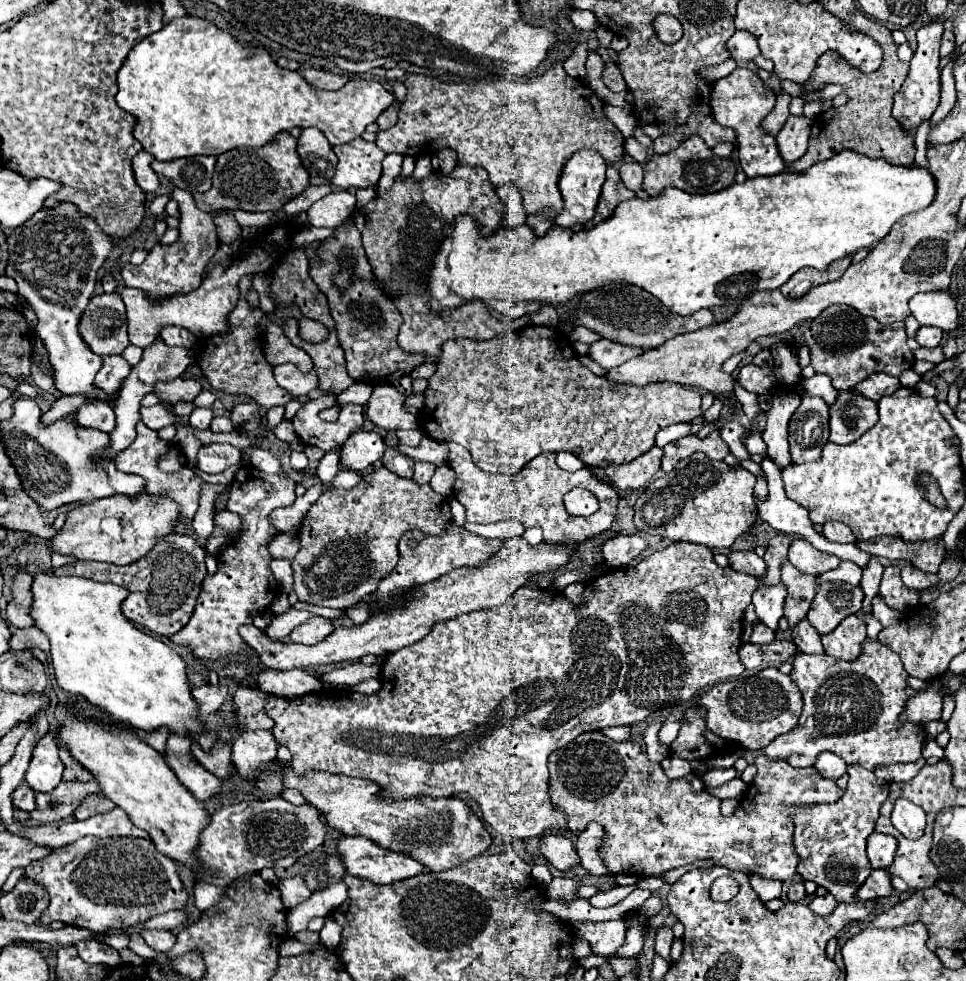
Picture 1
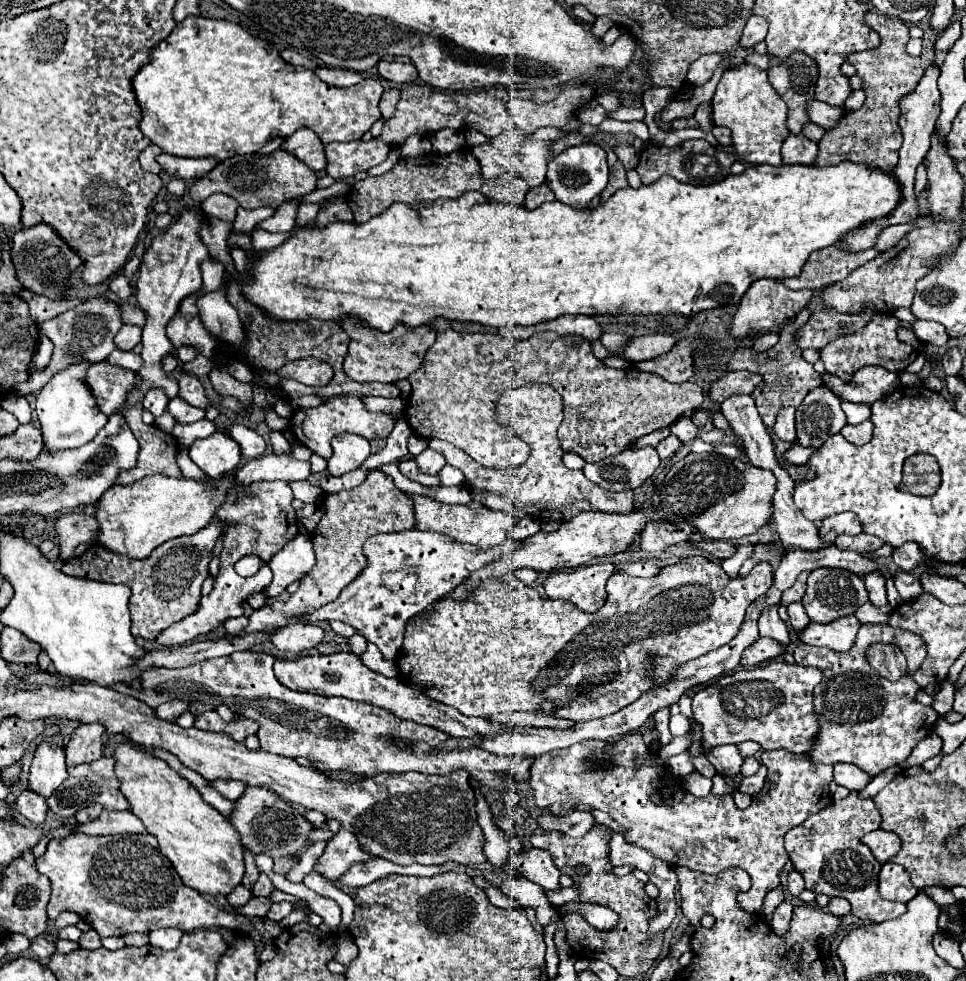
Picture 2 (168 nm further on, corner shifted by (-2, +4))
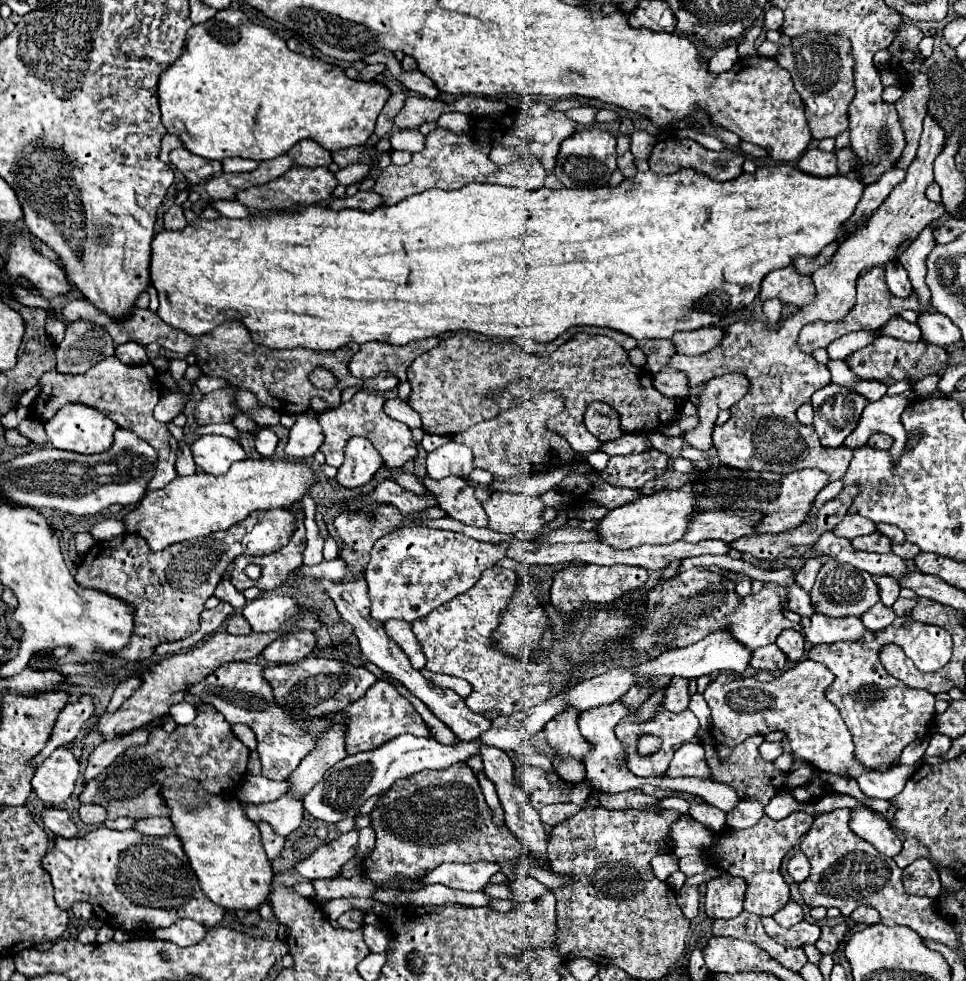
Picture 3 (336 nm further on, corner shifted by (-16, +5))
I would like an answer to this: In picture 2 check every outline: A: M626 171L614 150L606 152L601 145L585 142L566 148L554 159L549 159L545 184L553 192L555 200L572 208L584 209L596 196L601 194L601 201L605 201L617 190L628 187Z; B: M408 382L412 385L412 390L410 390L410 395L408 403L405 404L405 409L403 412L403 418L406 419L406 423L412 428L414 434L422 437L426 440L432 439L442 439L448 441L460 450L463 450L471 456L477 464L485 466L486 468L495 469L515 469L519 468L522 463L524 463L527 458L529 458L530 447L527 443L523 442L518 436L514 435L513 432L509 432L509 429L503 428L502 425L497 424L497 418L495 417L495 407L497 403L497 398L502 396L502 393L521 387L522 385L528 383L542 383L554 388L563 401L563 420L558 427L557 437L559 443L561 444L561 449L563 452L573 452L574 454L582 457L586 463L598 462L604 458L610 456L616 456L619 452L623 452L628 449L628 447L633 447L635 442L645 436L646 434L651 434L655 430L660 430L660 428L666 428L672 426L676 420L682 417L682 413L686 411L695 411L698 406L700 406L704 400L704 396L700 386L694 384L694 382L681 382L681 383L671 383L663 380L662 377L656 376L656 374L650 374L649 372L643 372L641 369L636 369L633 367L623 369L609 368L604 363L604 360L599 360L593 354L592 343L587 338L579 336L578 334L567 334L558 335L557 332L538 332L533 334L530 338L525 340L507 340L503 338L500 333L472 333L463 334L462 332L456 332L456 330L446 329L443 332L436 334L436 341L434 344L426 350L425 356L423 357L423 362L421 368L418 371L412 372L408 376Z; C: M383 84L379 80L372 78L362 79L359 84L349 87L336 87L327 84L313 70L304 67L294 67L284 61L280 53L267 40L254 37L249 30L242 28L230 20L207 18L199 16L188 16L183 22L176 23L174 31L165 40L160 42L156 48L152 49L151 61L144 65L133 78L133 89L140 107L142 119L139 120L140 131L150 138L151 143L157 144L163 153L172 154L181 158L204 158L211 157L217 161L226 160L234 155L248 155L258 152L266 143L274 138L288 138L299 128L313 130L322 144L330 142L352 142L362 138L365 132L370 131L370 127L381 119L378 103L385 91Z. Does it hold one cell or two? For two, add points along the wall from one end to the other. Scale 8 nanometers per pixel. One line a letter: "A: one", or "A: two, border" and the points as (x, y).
A: two, border (607, 152), (608, 178), (601, 193)
B: one
C: one

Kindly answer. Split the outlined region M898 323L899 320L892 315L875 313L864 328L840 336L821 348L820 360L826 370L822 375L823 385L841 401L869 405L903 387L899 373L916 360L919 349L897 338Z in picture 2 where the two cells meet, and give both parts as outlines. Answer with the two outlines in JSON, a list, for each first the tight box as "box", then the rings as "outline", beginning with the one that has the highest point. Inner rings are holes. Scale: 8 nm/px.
[{"box":[819,313,919,382],"outline":[[[875,313],[867,326],[857,332],[845,334],[833,340],[831,344],[819,350],[820,360],[826,372],[837,376],[838,379],[849,382],[860,368],[867,365],[880,365],[895,374],[902,373],[918,356],[919,349],[904,343],[897,338],[896,332],[899,320],[892,315]]]},{"box":[822,365,903,405],"outline":[[[880,365],[860,368],[849,382],[844,382],[829,372],[822,375],[822,381],[841,401],[869,405],[903,387],[899,374],[890,372]]]}]

